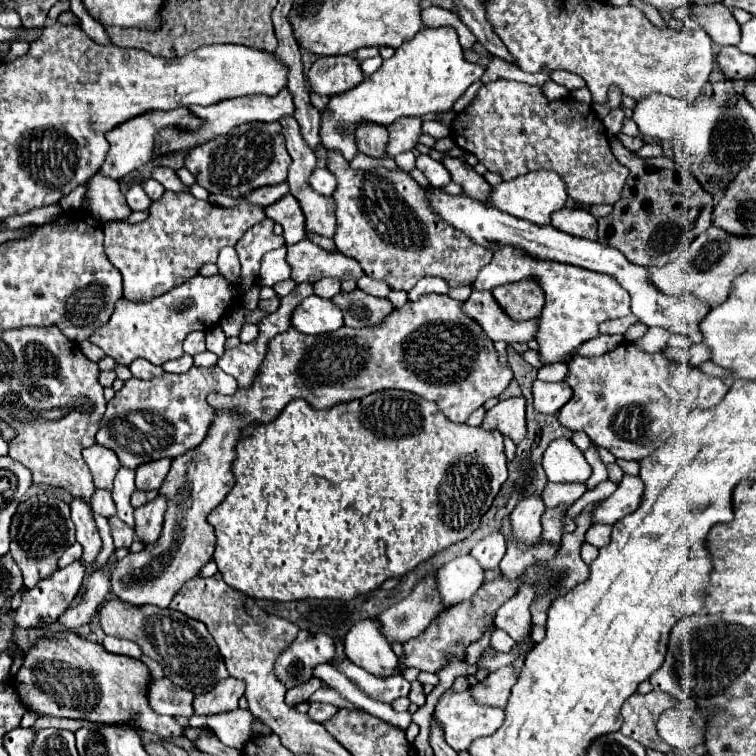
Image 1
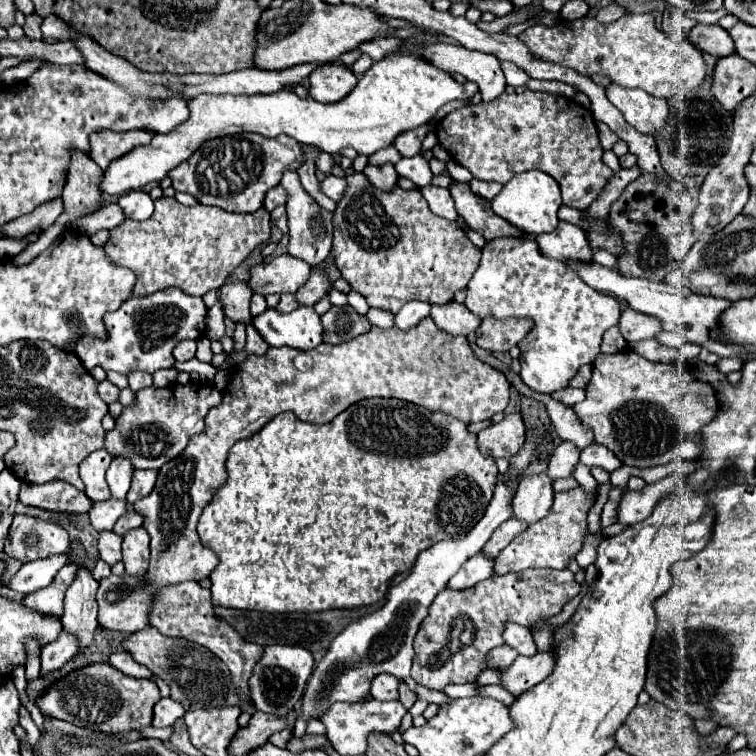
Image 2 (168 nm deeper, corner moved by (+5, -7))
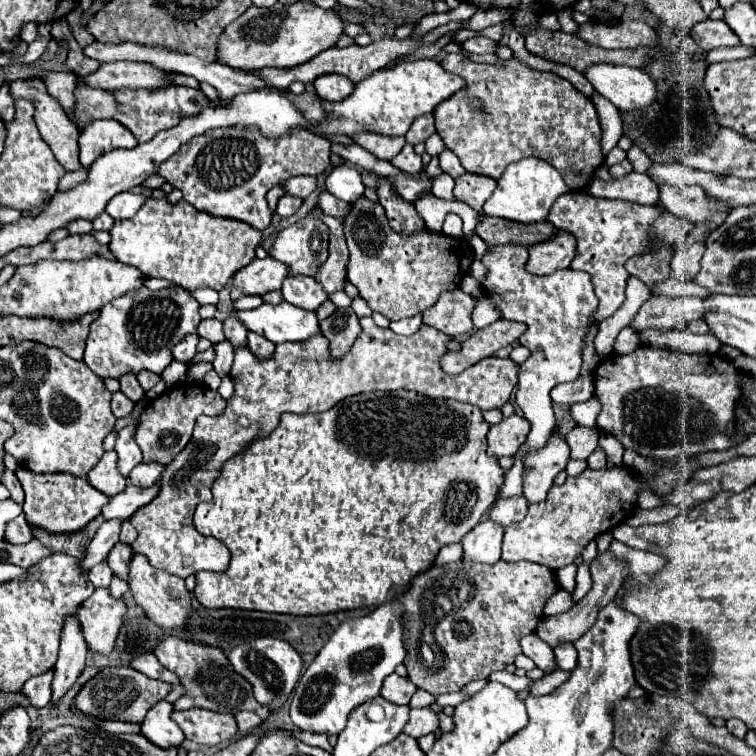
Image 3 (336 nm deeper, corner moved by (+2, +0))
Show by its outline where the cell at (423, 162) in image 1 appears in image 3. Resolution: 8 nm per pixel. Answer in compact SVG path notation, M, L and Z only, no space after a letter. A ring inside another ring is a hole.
M406 144L390 162L392 162L396 168L408 172L408 174L418 174L418 172L422 172L422 168L424 168L422 158L414 152L414 148L412 148L410 144Z

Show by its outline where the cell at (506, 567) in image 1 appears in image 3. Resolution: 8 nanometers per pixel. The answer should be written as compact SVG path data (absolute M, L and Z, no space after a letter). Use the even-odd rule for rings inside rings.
M512 414L508 418L504 418L500 424L490 426L488 432L488 452L490 456L512 456L518 450L518 444L522 444L522 440L526 438L528 428L528 420Z

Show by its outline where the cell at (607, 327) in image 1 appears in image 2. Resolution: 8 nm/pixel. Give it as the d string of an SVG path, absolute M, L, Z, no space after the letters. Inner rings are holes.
M627 309L619 319L619 329L627 343L635 343L657 337L663 331L663 325L653 315L639 315L639 311Z

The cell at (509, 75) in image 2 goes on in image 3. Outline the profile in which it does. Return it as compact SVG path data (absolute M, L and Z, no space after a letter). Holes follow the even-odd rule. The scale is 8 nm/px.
M474 36L466 42L462 42L462 46L470 52L470 54L482 54L482 56L496 56L496 48L498 48L498 42L496 40L490 40L486 36Z

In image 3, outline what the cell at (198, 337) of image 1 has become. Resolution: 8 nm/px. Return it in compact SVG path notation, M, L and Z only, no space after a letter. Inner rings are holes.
M188 334L184 336L174 348L172 348L172 356L174 360L180 360L180 362L190 362L196 354L196 344L198 344L200 336L198 334Z

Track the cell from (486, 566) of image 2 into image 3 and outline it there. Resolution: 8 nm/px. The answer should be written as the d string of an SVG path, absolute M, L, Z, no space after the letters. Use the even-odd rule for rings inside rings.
M482 520L472 532L462 538L464 562L480 562L480 564L496 564L502 552L502 534L492 520Z

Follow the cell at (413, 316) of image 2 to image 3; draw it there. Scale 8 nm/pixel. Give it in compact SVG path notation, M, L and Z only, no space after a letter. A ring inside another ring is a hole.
M422 314L410 316L410 318L402 318L396 322L390 322L390 330L394 330L396 334L414 334L422 324Z

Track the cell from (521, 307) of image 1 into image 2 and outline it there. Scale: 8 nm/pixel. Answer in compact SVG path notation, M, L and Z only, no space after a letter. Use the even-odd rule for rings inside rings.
M483 319L477 331L477 345L485 351L509 351L515 347L533 327L531 319Z

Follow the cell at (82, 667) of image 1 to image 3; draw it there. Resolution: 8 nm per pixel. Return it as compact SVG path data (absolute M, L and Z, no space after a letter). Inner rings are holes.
M120 666L120 668L104 668L98 672L94 678L90 678L78 696L74 698L74 708L78 708L84 714L90 714L94 718L102 720L124 720L124 722L142 722L146 712L166 694L170 692L170 684L162 680L152 680L138 670L130 666Z

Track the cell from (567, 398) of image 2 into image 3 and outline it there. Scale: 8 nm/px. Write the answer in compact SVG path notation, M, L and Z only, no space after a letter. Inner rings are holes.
M582 376L574 382L558 384L552 392L552 400L558 404L574 404L574 402L586 402L594 394L594 376Z

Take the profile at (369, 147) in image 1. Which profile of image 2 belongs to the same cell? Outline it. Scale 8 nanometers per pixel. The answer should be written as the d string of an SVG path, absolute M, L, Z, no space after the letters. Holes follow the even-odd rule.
M391 163L381 165L381 167L367 165L363 173L369 179L369 183L375 185L377 189L381 189L381 191L391 191L397 185L397 179L399 179L397 171L395 171L395 167Z

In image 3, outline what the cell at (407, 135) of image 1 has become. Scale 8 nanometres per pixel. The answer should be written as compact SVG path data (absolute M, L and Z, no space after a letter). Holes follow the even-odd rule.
M418 116L414 120L414 124L410 126L410 130L406 132L406 142L408 144L418 144L418 142L424 142L428 136L432 136L436 132L434 128L434 116Z

